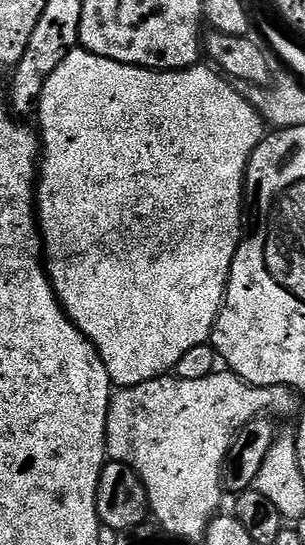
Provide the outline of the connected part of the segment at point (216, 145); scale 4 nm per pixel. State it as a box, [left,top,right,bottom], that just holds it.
[36,47,268,389]

